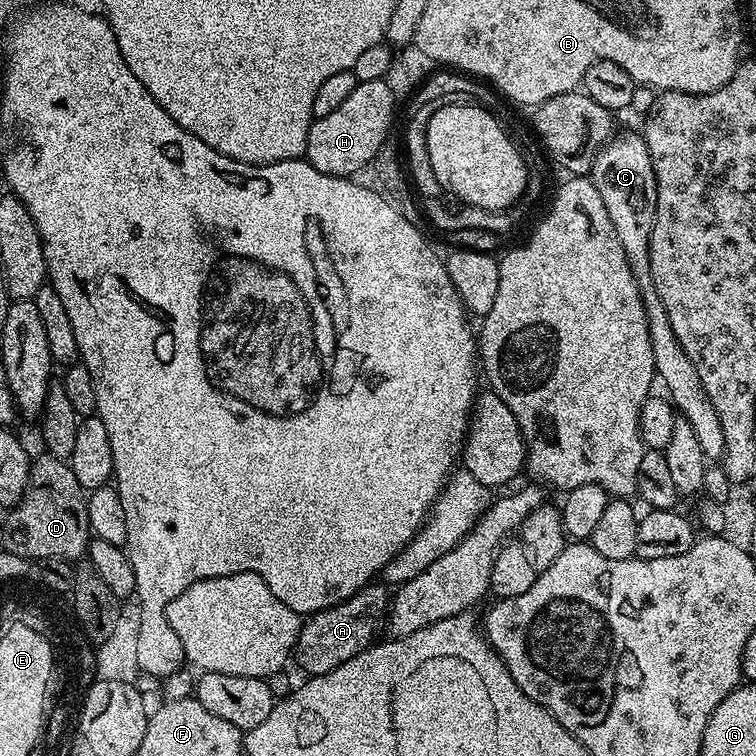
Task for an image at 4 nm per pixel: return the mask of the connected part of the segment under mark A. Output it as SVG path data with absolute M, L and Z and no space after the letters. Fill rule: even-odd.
M380 582L368 584L365 588L359 588L350 598L338 602L321 612L313 612L303 621L298 634L294 664L301 668L305 677L321 676L354 658L360 652L372 647L377 639L376 631L381 631L385 623L390 592L380 585Z

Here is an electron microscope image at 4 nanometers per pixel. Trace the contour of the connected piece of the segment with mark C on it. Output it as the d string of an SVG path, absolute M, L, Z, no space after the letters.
M639 131L624 132L613 135L612 139L597 152L592 160L590 173L592 185L602 197L602 206L606 206L606 214L610 214L610 222L614 222L614 232L622 242L622 250L626 254L626 262L630 266L632 276L640 287L640 297L646 310L648 329L650 330L650 350L654 350L654 366L659 383L668 387L670 397L677 413L690 422L690 430L698 438L698 446L702 446L705 461L719 461L724 455L726 437L722 434L722 422L718 422L718 412L706 398L706 390L702 386L702 378L698 378L696 362L686 358L686 350L682 350L682 342L674 338L674 330L670 326L670 318L666 318L666 306L662 306L662 298L652 285L650 274L650 234L654 226L656 213L656 175L650 158L650 150L646 146L643 135Z

